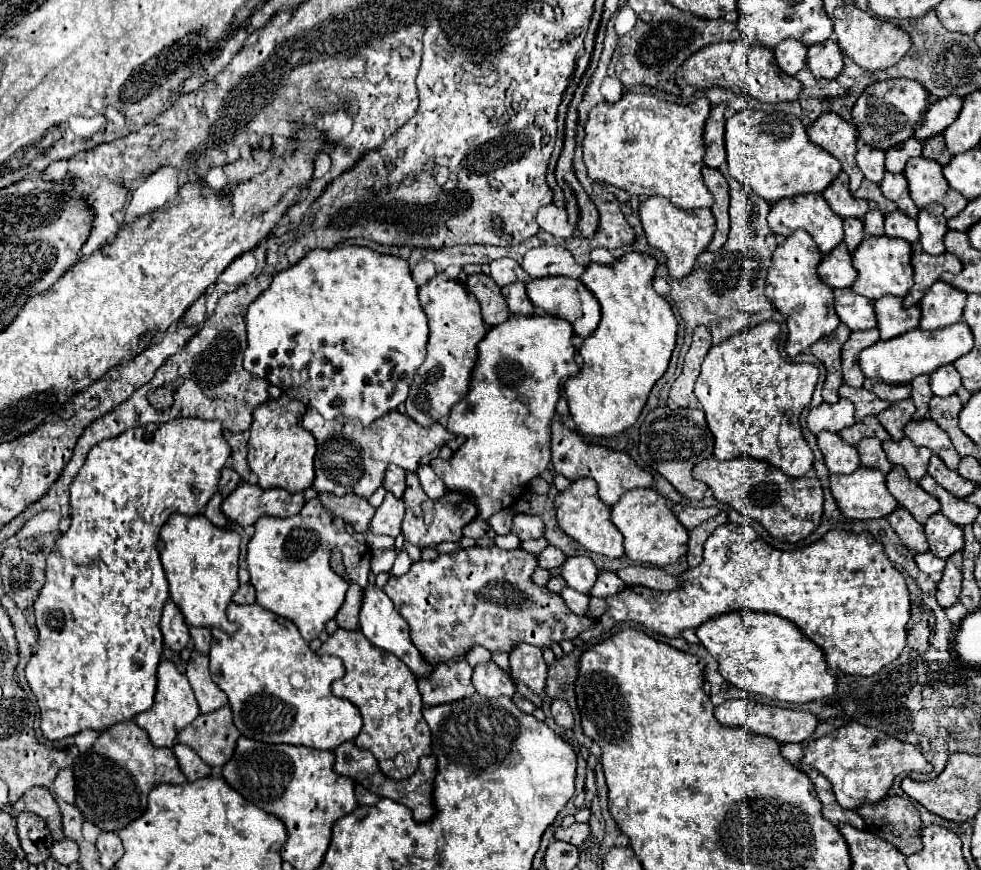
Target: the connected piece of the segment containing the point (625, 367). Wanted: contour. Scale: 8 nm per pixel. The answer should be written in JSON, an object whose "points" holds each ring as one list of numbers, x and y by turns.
{"points":[[627,253,613,265,591,263,579,277,579,281,591,289,591,293,597,297,601,305,601,323,595,329,595,333,583,341,579,349,579,355,583,359,581,373,565,381,565,397,569,401,569,413,581,435,617,437,623,431,627,431,639,419,653,385,657,383,657,379,663,377,663,373,669,367,679,323,671,311,671,305,661,295,657,295,651,285,655,277,655,267,657,261,651,255]]}

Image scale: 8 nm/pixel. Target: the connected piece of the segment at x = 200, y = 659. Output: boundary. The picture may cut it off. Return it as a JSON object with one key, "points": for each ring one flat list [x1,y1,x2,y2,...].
{"points":[[197,651,191,653,191,661,187,665,187,679,195,691,195,699,199,703,201,713,211,713,227,705,227,695,217,689,209,673,209,659]]}

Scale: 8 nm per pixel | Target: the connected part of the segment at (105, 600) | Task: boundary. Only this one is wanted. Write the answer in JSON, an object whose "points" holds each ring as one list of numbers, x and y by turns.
{"points":[[181,417,173,419,167,423,151,423,135,429,127,429,125,433,105,439,99,445,95,445,87,453,85,465,79,469,71,483,71,527,67,533,59,537,55,543,53,551,47,557,47,569,45,569,45,585,35,599,35,625,39,629,39,649,33,653,25,667,25,677,39,701,41,707,41,731,47,739,63,739,69,735,77,735,83,729,95,729,95,731,105,731,115,723,121,721,131,721,137,713,151,709,153,699,155,699,155,689,157,689,157,667,159,659,163,653,163,637,159,631,159,619,163,613,163,605,169,599,169,589,167,589,167,579,159,561,159,551,161,551,161,527,167,523,167,519,173,513,181,515,199,515,207,501,217,493,219,489,219,479,221,471,231,457,231,447,223,437,223,427,221,421,205,421,199,417]]}

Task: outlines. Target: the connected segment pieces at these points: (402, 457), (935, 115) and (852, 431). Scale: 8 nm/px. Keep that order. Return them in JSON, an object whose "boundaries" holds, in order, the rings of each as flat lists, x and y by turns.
{"boundaries":[[[307,409,307,413,301,417,301,427,311,431,317,439,313,489,317,493,329,491,339,497,349,491,361,497,371,497,383,483,387,465,395,463,405,471,417,471,419,459,423,455,429,455,435,447,441,447,456,437,439,422,425,429,417,425,409,415,401,415,395,409,373,421,369,427,357,419,327,421,319,415,317,409]],[[945,97,945,99,937,99,935,103,929,105,929,109,925,111,921,125,917,125,917,139,927,139,931,135,941,133,943,129,947,129,959,115,963,107,963,99,961,97]],[[873,421,873,423,855,423,851,427,845,427,841,433,841,439,847,441,849,445,857,445,863,437,877,437,879,441,889,439,889,433,881,427,881,423]]]}

